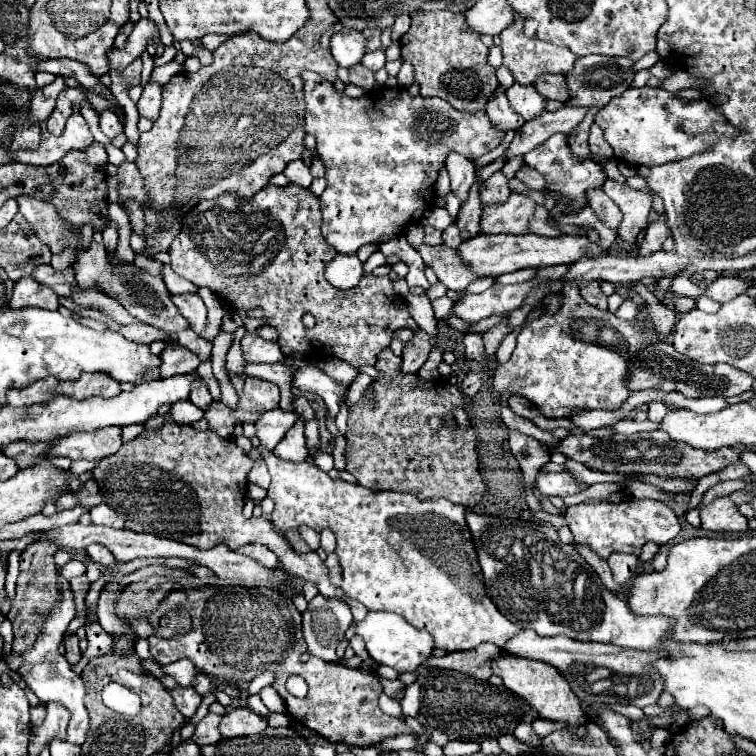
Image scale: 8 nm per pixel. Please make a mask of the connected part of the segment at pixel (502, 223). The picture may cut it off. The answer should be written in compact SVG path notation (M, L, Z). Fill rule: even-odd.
M512 192L504 204L488 206L480 218L480 232L484 234L526 234L536 202L530 196Z

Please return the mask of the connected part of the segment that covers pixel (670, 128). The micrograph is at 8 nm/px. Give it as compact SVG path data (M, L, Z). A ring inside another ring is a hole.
M628 88L622 96L616 96L594 118L604 130L606 142L614 150L614 158L628 166L660 166L676 162L700 152L706 152L724 136L740 136L740 130L724 120L708 100L684 100L662 88Z

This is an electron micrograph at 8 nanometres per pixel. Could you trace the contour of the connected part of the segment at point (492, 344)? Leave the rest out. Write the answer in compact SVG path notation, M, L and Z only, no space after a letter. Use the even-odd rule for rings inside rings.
M500 322L500 324L492 326L488 332L484 332L482 340L484 340L484 348L486 348L486 352L488 352L488 354L496 354L498 344L502 342L502 338L504 338L508 332L510 332L510 328L508 328L506 322Z

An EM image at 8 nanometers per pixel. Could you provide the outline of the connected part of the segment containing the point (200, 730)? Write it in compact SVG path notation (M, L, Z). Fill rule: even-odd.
M210 712L208 716L204 716L204 718L196 724L196 730L194 730L192 740L194 740L198 746L218 744L218 742L222 740L222 736L220 736L220 732L218 732L218 724L220 724L220 716Z

